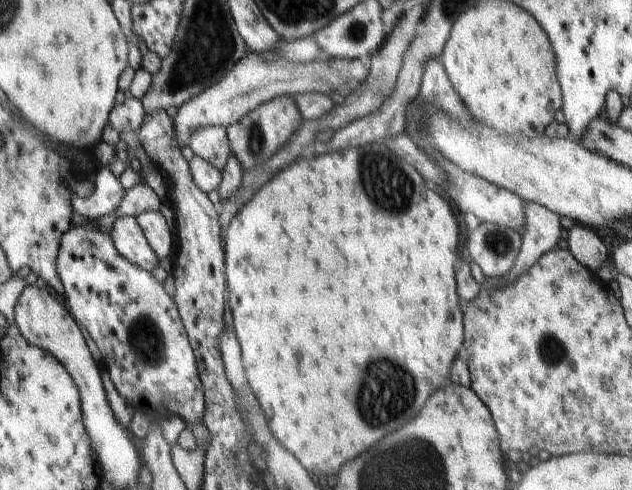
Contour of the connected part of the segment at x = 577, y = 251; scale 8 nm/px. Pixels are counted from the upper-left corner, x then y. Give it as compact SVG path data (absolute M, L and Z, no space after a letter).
M575 223L567 229L567 244L573 258L596 275L610 258L597 232L584 224Z

